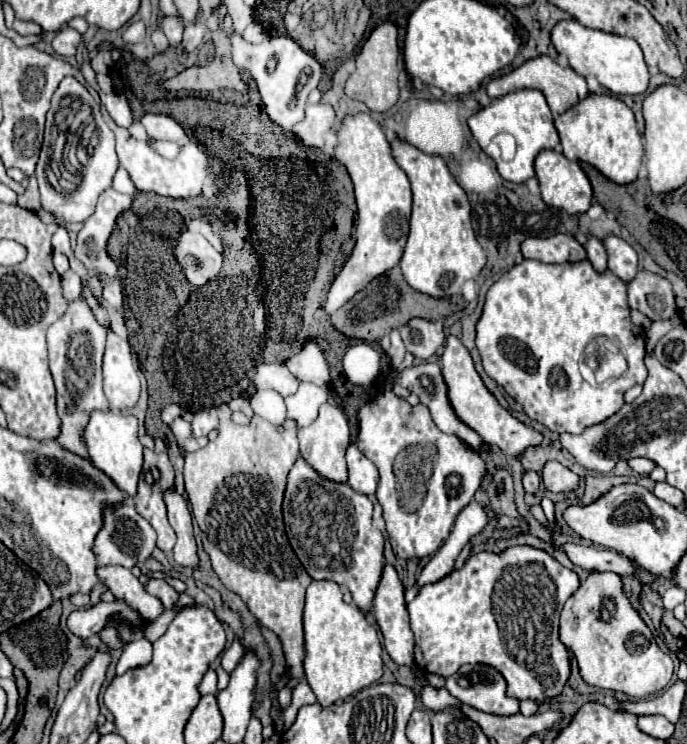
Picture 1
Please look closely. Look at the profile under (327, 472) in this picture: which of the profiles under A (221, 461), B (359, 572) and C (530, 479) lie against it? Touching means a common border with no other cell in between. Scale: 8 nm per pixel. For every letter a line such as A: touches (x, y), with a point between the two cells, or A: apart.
A: touches (298, 442)
B: touches (318, 472)
C: apart

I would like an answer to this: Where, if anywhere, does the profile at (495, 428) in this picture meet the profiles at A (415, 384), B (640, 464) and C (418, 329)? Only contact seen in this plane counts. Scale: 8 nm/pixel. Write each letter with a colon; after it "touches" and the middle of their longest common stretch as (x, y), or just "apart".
A: touches (456, 413)
B: apart
C: touches (443, 344)

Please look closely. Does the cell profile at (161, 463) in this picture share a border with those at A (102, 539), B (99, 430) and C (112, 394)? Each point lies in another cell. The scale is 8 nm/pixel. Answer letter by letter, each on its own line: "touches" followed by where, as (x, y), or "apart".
A: touches (145, 519)
B: touches (140, 474)
C: apart

